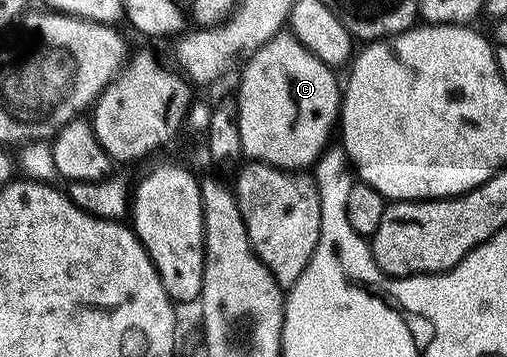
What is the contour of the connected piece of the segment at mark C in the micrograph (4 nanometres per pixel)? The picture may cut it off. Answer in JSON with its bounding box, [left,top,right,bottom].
[239,32,341,171]

